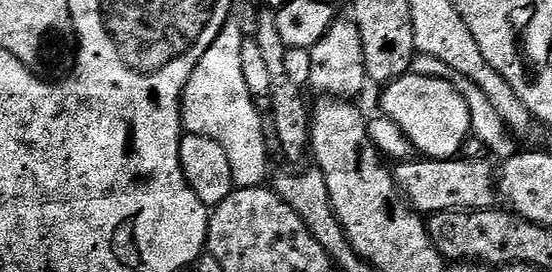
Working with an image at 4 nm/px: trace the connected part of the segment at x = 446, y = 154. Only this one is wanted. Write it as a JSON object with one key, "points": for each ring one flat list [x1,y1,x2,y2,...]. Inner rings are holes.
{"points":[[410,72,383,89,381,112,413,143,421,156,429,160,453,160,461,152,470,135,470,116,463,97,446,80]]}

